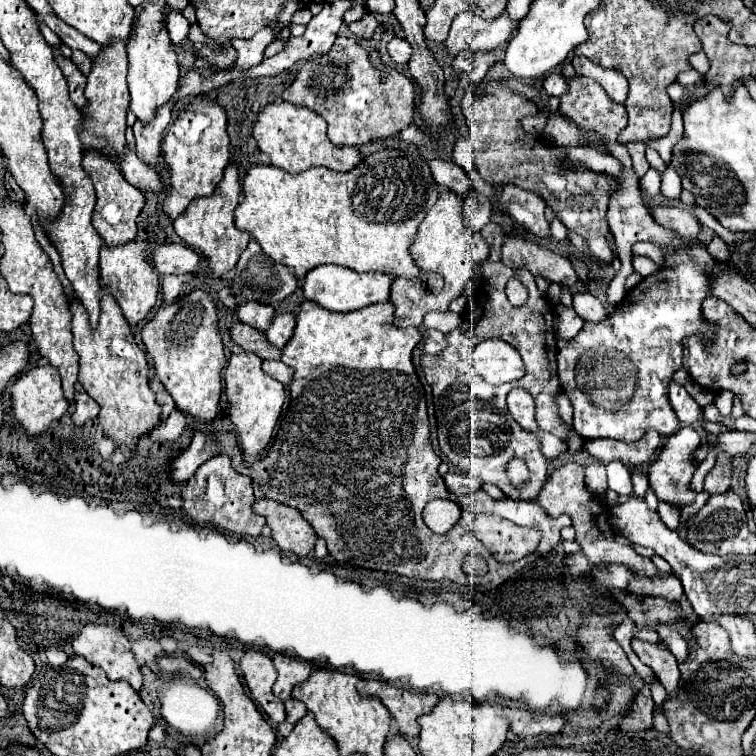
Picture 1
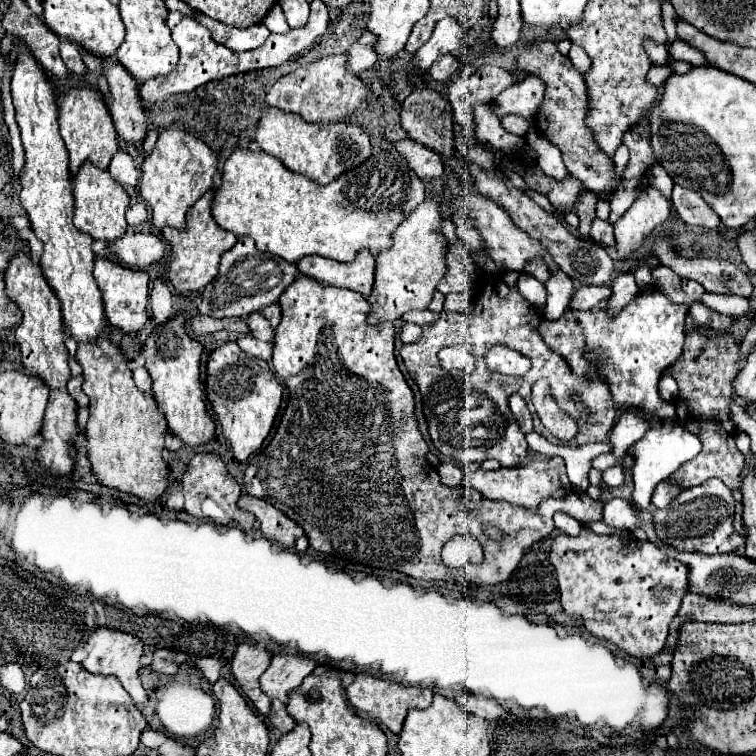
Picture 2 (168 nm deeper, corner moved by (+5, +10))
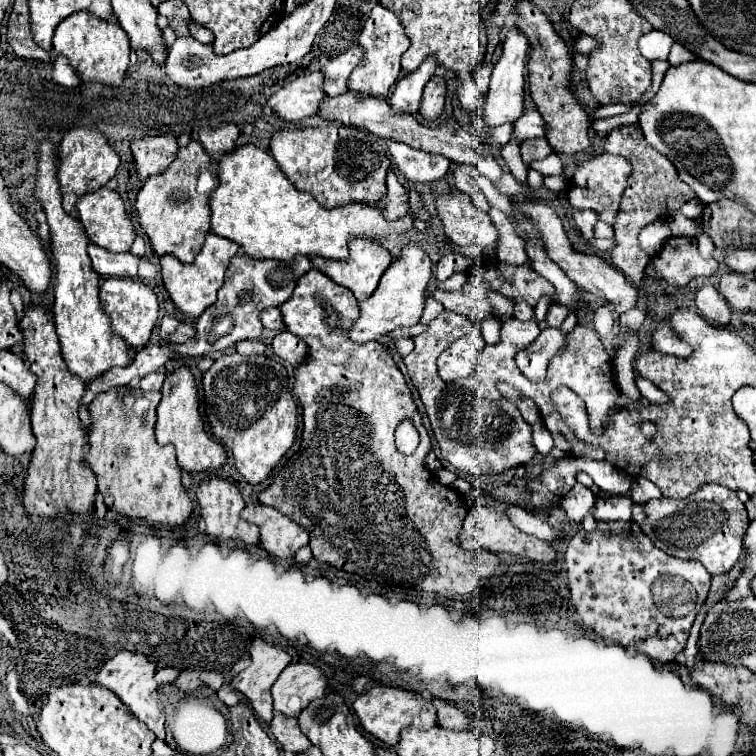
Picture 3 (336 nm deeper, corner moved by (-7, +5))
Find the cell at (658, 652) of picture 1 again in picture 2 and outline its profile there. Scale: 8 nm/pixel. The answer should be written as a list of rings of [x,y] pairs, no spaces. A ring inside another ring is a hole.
[[[580,532],[578,536],[560,534],[554,538],[550,550],[550,562],[558,576],[560,602],[566,614],[584,620],[584,626],[598,638],[610,640],[630,656],[638,660],[656,658],[666,644],[668,626],[680,608],[682,596],[688,592],[688,566],[668,558],[654,544],[640,542],[632,532],[616,532],[612,536],[600,536],[594,532]]]

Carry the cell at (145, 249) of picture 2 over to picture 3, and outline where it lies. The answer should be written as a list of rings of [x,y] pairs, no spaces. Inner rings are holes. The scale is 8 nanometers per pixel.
[[[88,243],[88,257],[92,259],[92,269],[104,277],[136,277],[140,261],[132,253],[108,253],[94,243]]]

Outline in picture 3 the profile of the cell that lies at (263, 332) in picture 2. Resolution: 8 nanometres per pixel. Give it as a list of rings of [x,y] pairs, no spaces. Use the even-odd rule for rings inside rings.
[[[282,331],[274,337],[272,341],[272,351],[276,357],[288,361],[290,365],[298,367],[308,359],[308,345],[304,341],[300,341],[296,335]]]

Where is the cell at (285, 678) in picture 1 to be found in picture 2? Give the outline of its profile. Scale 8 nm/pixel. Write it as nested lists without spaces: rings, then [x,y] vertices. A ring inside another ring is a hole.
[[[276,654],[268,670],[260,676],[260,688],[284,704],[288,702],[288,692],[298,688],[302,680],[316,668],[312,658],[300,654]]]

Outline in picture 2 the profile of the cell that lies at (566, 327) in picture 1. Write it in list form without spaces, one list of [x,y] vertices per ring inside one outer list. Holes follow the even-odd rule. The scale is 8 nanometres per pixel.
[[[582,286],[570,300],[570,310],[592,310],[612,298],[610,286]]]

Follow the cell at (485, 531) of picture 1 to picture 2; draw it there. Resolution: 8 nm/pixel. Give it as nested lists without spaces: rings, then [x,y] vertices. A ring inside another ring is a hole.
[[[554,456],[548,460],[532,460],[526,466],[500,468],[496,472],[486,472],[482,468],[466,470],[464,484],[474,486],[478,492],[486,494],[486,498],[506,500],[506,502],[512,502],[512,504],[522,506],[526,510],[538,510],[538,504],[546,498],[566,498],[572,494],[572,484],[566,476],[564,460],[560,456]]]

